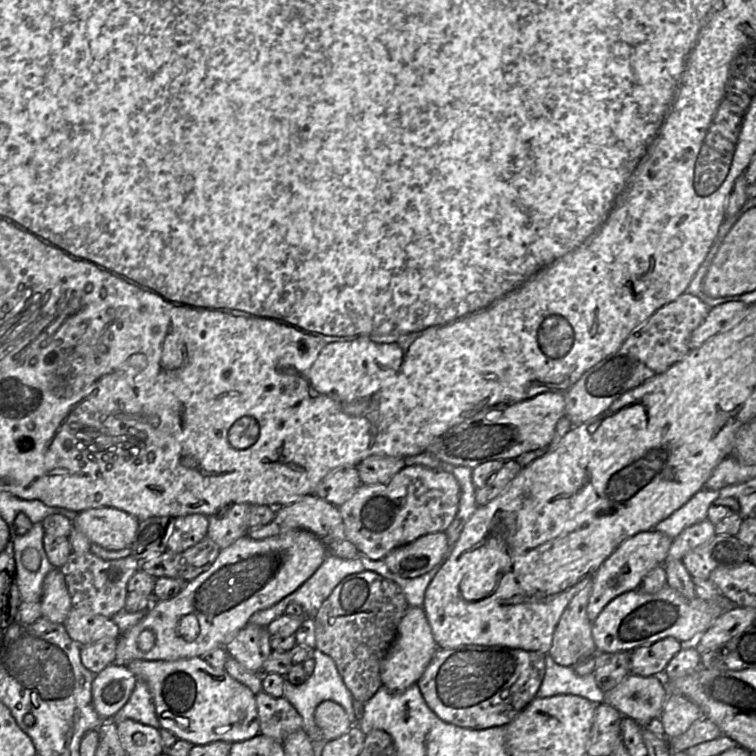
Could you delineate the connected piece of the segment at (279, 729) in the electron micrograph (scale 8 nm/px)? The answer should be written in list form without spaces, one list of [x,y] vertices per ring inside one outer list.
[[[260,691],[256,695],[256,705],[259,734],[283,743],[289,734],[305,731],[303,719],[284,697],[274,698]]]

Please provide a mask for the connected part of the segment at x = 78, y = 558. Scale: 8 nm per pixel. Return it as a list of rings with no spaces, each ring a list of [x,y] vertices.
[[[90,551],[83,554],[72,552],[67,562],[60,568],[71,596],[72,607],[89,608],[94,613],[108,618],[113,617],[124,609],[128,581],[140,569],[141,562],[133,555],[104,560]]]

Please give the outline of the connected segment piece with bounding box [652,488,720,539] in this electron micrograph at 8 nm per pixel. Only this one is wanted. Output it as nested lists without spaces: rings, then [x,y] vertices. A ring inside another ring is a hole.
[[[703,488],[652,530],[662,532],[672,539],[677,537],[685,528],[706,519],[709,506],[719,496],[719,491]]]

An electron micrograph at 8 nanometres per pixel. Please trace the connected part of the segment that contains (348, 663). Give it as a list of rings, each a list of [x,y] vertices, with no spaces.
[[[364,570],[345,577],[313,617],[315,649],[330,656],[354,700],[367,702],[382,686],[381,663],[409,603],[395,582]]]

